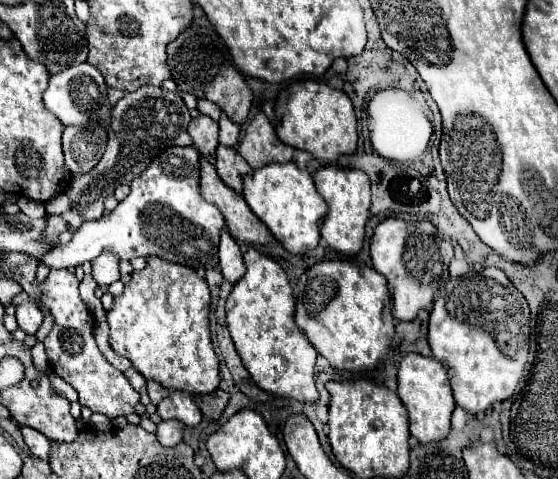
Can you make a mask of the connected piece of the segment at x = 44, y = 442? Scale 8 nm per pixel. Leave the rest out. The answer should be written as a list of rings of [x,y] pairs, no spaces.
[[[21,427],[21,433],[23,433],[23,439],[25,439],[31,455],[37,457],[37,459],[49,461],[51,441],[49,441],[43,433],[39,433],[39,431],[35,431],[35,429],[29,429],[29,427]]]

